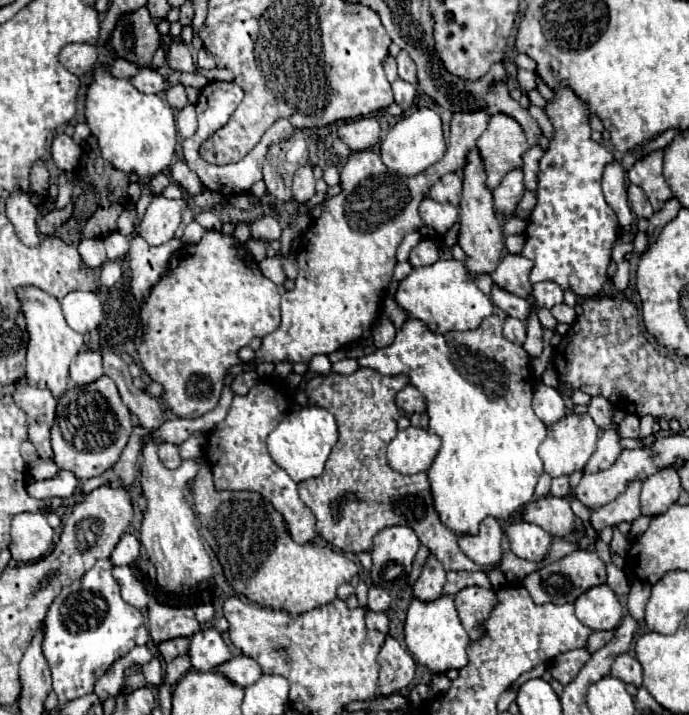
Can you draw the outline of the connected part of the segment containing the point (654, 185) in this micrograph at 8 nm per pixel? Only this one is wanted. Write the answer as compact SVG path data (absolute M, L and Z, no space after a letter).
M656 150L638 160L628 170L628 180L646 192L654 210L662 208L662 204L672 198L672 190L662 176L662 150Z

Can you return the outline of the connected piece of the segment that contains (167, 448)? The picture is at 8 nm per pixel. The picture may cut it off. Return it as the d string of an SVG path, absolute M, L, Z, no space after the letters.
M160 444L158 456L166 468L178 468L180 466L180 454L178 454L176 444Z

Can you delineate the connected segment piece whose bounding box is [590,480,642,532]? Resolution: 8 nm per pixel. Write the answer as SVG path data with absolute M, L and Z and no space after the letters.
M636 480L616 500L612 500L606 506L594 510L592 518L590 518L594 530L600 532L606 526L616 526L620 522L638 520L642 516L642 512L640 512L640 486L642 486L642 482Z

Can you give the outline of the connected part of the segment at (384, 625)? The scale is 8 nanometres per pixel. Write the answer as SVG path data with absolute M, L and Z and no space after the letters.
M370 612L366 614L366 628L368 630L378 630L378 632L388 632L388 616L384 612Z

